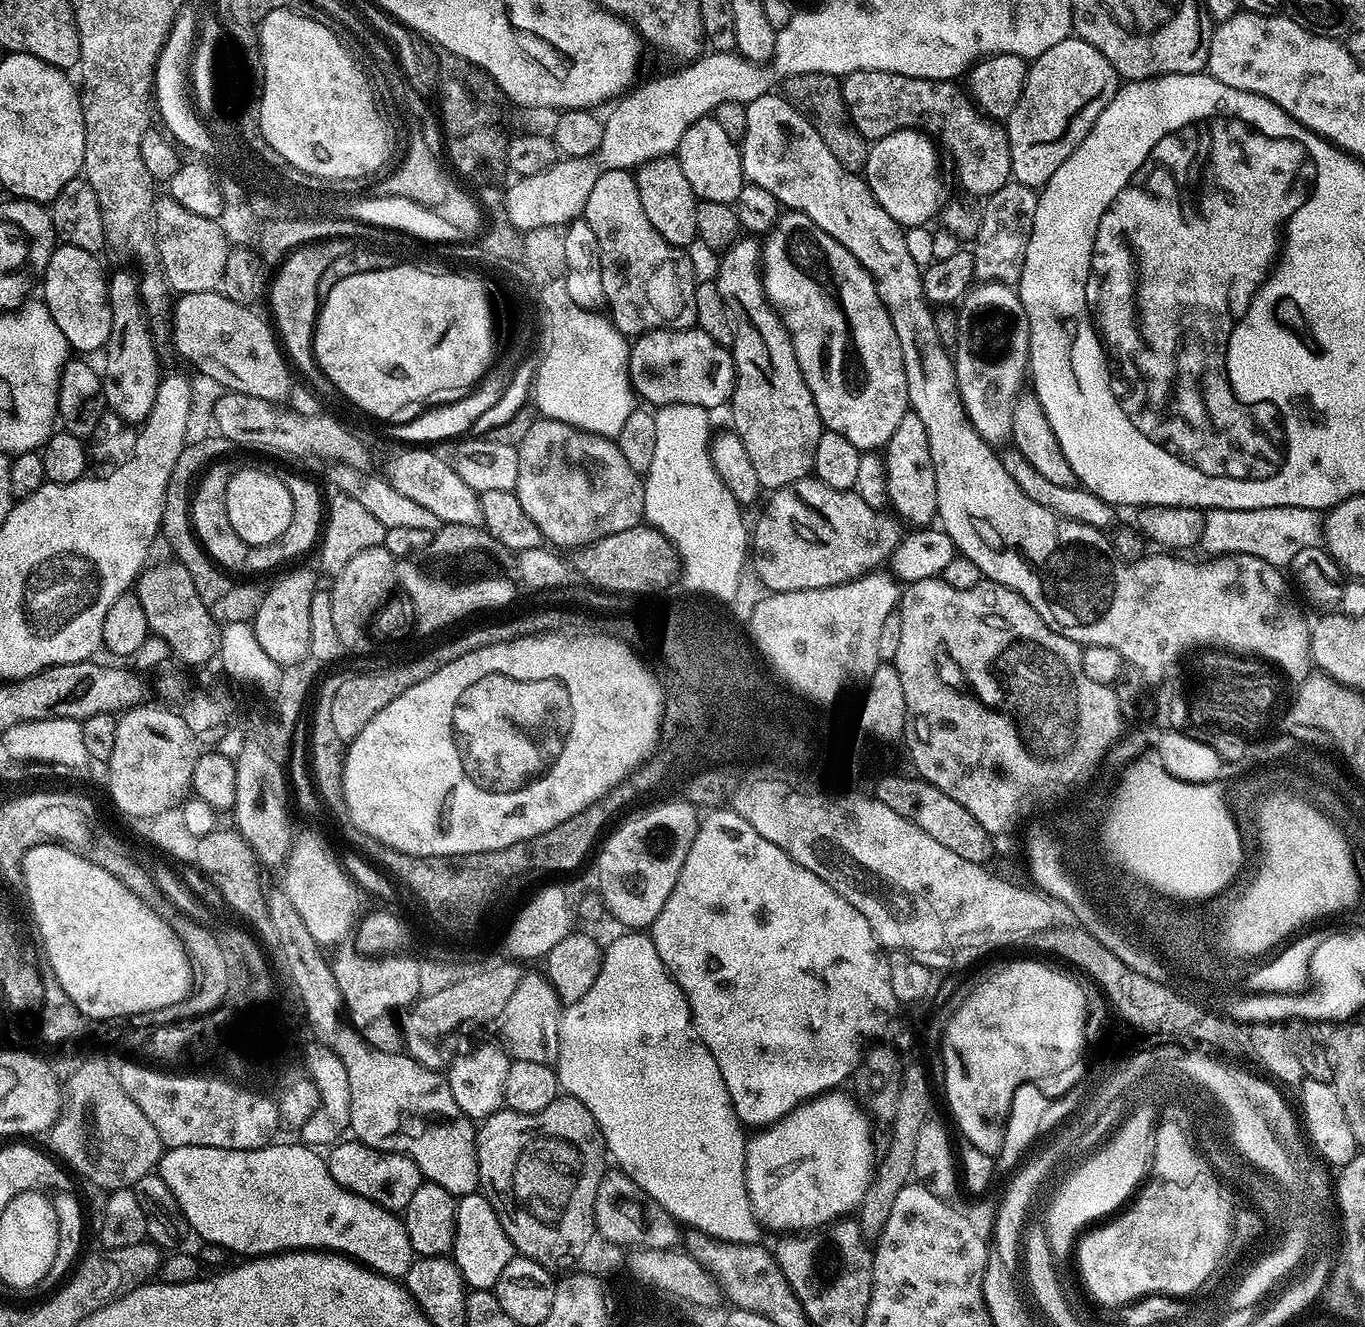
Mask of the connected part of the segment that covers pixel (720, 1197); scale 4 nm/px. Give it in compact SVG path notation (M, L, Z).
M624 930L621 933L621 936L614 937L603 949L601 970L590 990L561 1011L558 1058L554 1065L561 1089L578 1102L582 1102L582 1106L586 1106L590 1114L594 1114L594 1122L598 1122L600 1133L604 1135L607 1155L611 1159L612 1156L616 1159L615 1167L625 1172L647 1196L654 1198L654 1202L658 1202L658 1206L666 1209L673 1220L689 1229L702 1231L715 1239L755 1244L761 1239L759 1236L762 1235L762 1229L752 1215L744 1178L746 1132L736 1116L732 1099L726 1090L726 1082L722 1078L722 1070L718 1070L718 1062L714 1062L714 1054L710 1054L710 1050L696 1035L692 1027L692 1012L688 1008L684 991L676 985L676 979L668 973L668 967L664 965L662 958L658 958L658 950L654 946L651 935L644 930Z

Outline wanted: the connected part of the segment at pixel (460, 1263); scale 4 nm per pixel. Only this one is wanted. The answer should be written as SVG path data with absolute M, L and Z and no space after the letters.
M477 1190L456 1201L456 1229L450 1253L456 1269L462 1274L465 1285L472 1290L492 1290L498 1282L498 1274L506 1270L506 1262L517 1255L502 1222L498 1222L496 1204L485 1193Z

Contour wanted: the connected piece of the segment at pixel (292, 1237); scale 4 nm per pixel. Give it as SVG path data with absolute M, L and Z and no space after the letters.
M273 1142L254 1150L222 1150L214 1146L178 1146L160 1157L158 1175L170 1190L184 1215L187 1227L201 1236L201 1241L221 1244L240 1258L270 1256L293 1250L323 1250L351 1256L357 1264L381 1272L384 1276L403 1278L410 1270L414 1253L406 1226L391 1207L376 1204L344 1188L330 1174L328 1161L317 1149L306 1144Z

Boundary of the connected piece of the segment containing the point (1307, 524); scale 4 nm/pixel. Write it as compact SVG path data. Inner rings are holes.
M1209 508L1204 512L1204 529L1199 547L1212 556L1250 554L1277 566L1288 566L1300 550L1321 547L1322 516L1315 508L1255 508L1226 510Z

